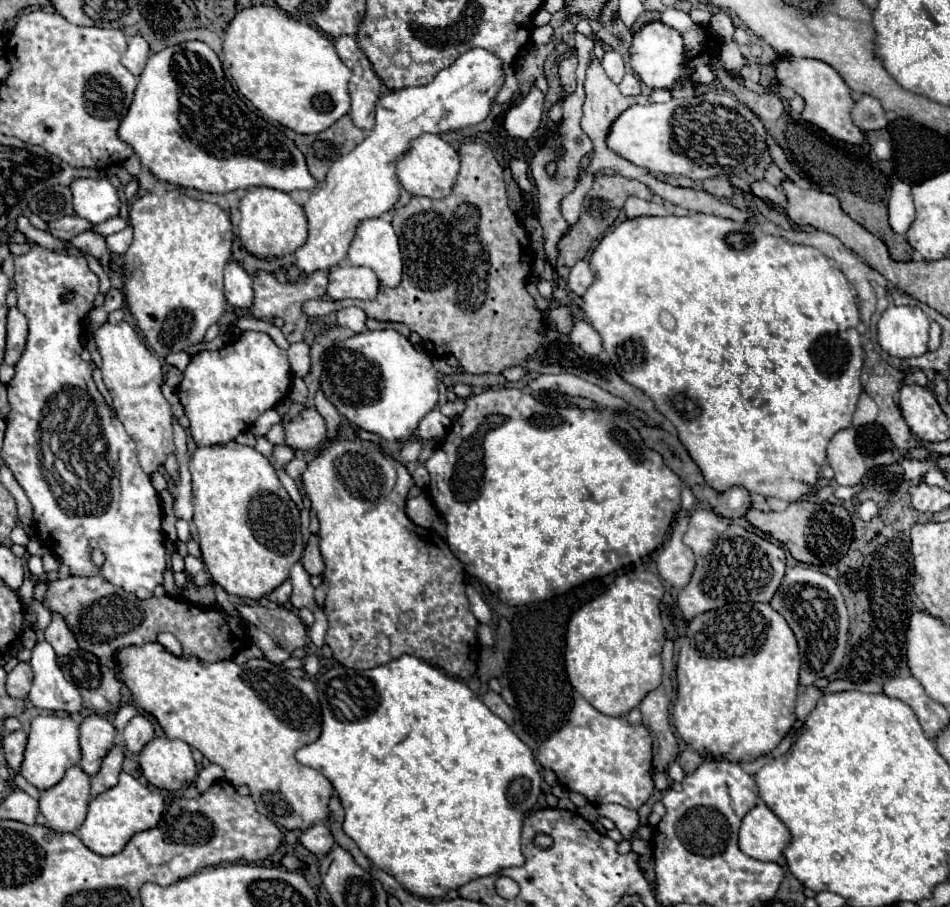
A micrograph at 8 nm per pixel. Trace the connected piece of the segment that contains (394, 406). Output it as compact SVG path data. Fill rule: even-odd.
M367 330L345 340L337 340L325 352L321 390L327 400L355 426L379 434L385 440L405 442L415 432L419 420L437 406L439 376L431 358L415 350L397 330Z

